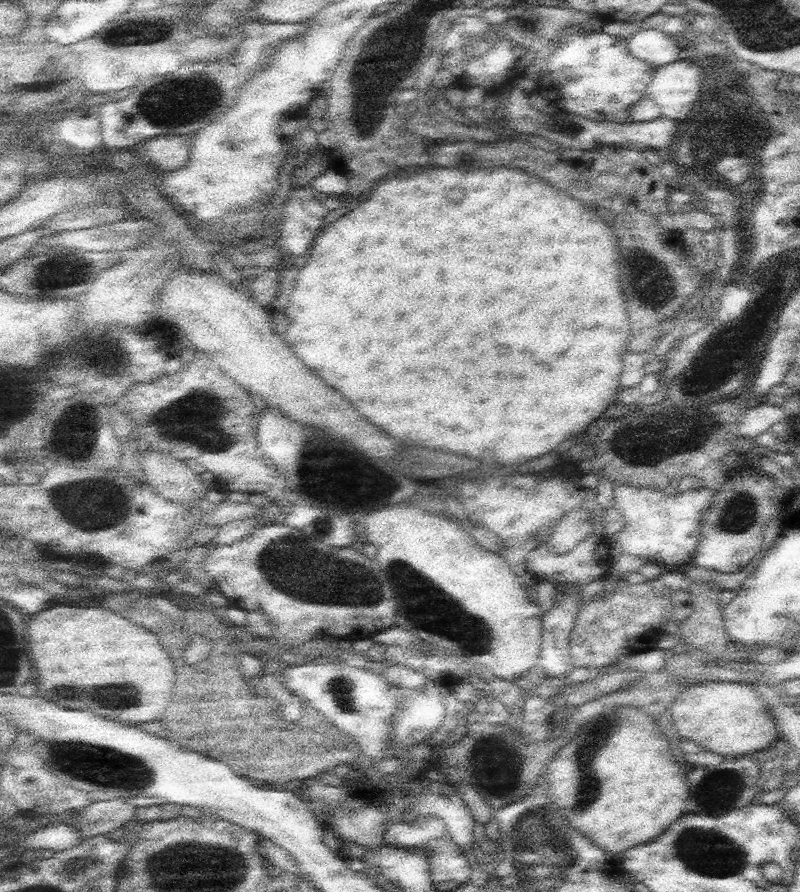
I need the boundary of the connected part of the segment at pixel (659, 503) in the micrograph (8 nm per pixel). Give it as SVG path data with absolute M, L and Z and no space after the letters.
M615 484L614 506L624 514L626 526L616 533L626 554L648 556L656 563L681 565L695 557L702 536L702 523L715 492L705 486L696 490L666 495L663 490L636 488L633 484Z

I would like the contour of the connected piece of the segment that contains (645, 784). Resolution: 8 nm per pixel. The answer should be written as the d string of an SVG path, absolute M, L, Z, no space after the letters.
M618 707L584 723L570 743L549 762L547 784L551 802L570 821L570 827L585 834L602 850L620 855L629 848L657 839L688 812L687 774L691 767L678 766L674 762L666 735L666 729L659 724L659 720L650 717L640 707Z

